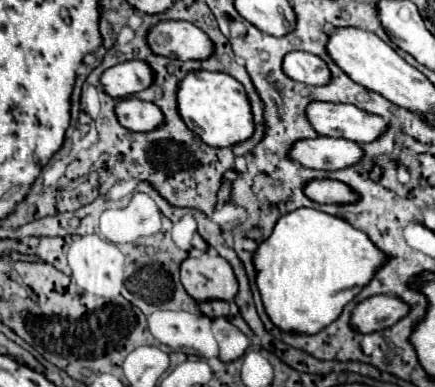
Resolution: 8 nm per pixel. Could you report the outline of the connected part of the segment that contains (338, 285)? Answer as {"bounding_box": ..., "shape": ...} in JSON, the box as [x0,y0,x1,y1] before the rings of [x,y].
{"bounding_box":[253,208,387,334],"shape":[[[299,208],[281,216],[273,234],[257,248],[253,260],[257,268],[257,286],[267,316],[279,330],[295,334],[315,334],[327,324],[335,322],[343,308],[371,282],[371,276],[375,276],[375,272],[387,264],[387,256],[379,252],[365,232],[353,228],[341,218],[313,208]]]}

